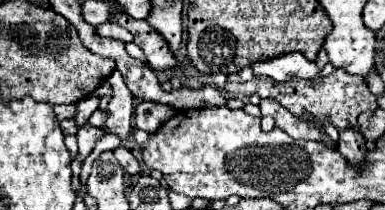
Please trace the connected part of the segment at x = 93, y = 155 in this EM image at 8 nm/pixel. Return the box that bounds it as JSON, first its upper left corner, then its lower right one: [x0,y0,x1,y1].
[81,134,122,182]

